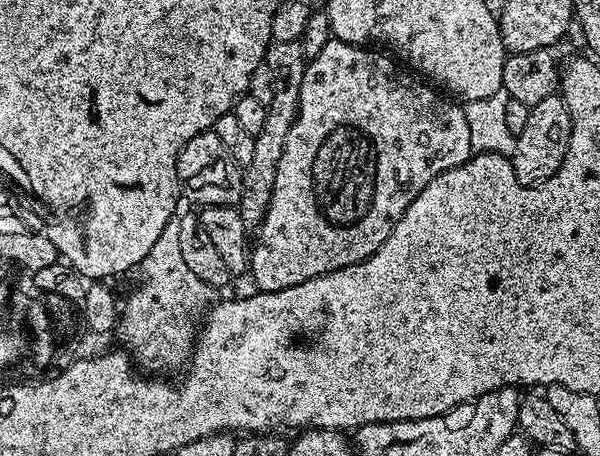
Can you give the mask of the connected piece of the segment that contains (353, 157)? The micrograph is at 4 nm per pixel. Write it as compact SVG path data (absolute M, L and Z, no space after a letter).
M331 39L322 51L319 51L317 57L309 60L304 66L300 106L296 109L296 118L290 127L290 135L286 135L286 147L282 147L282 159L278 159L278 175L274 178L274 195L270 195L270 207L266 211L264 222L261 223L259 229L255 230L254 244L250 249L250 278L252 277L253 283L256 284L255 288L259 292L277 293L286 287L294 287L298 283L306 283L315 277L357 265L358 262L374 255L374 251L378 251L378 247L386 243L390 231L396 226L398 219L402 219L406 207L410 207L410 203L423 191L426 183L430 183L430 179L442 175L442 171L450 171L466 163L474 156L470 147L470 127L466 123L463 108L455 100L441 95L431 84L405 71L391 56L383 52L371 53L372 51L368 47L348 45L345 41Z

